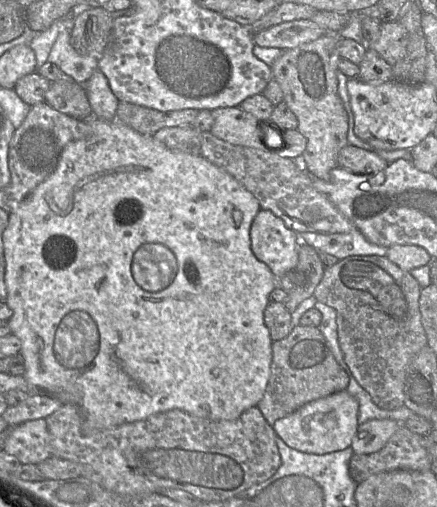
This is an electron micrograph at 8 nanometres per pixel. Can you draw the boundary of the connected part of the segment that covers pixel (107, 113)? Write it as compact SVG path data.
M96 70L85 85L92 115L106 121L116 119L118 99L113 94L105 75Z

